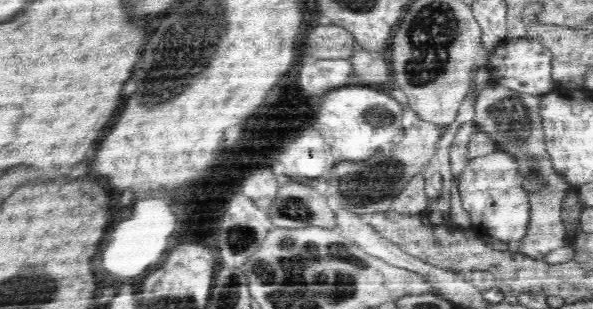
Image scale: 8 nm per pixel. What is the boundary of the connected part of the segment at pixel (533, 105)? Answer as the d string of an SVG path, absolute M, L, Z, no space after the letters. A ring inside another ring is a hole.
M495 84L479 92L473 120L477 131L489 135L498 149L513 155L519 166L523 189L529 195L530 222L527 237L521 241L518 252L539 260L550 251L565 246L566 230L561 221L561 201L567 192L576 189L554 169L547 152L543 118L540 115L541 99L541 96L519 93Z

